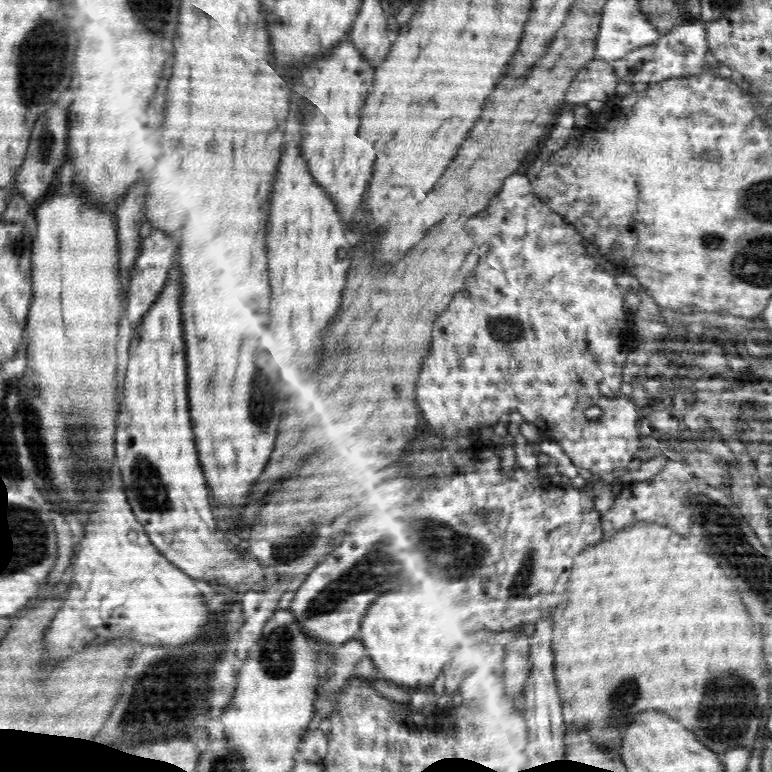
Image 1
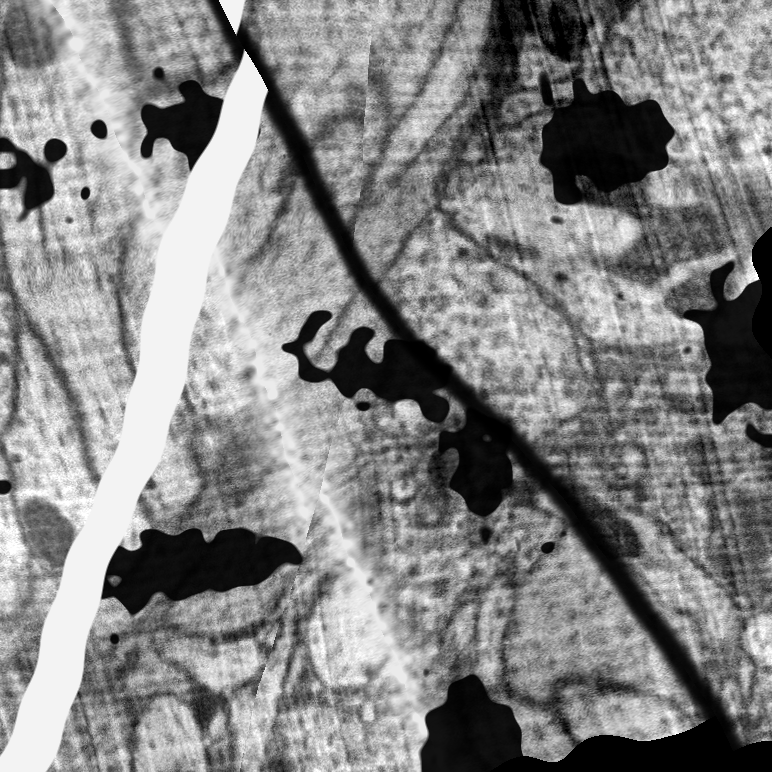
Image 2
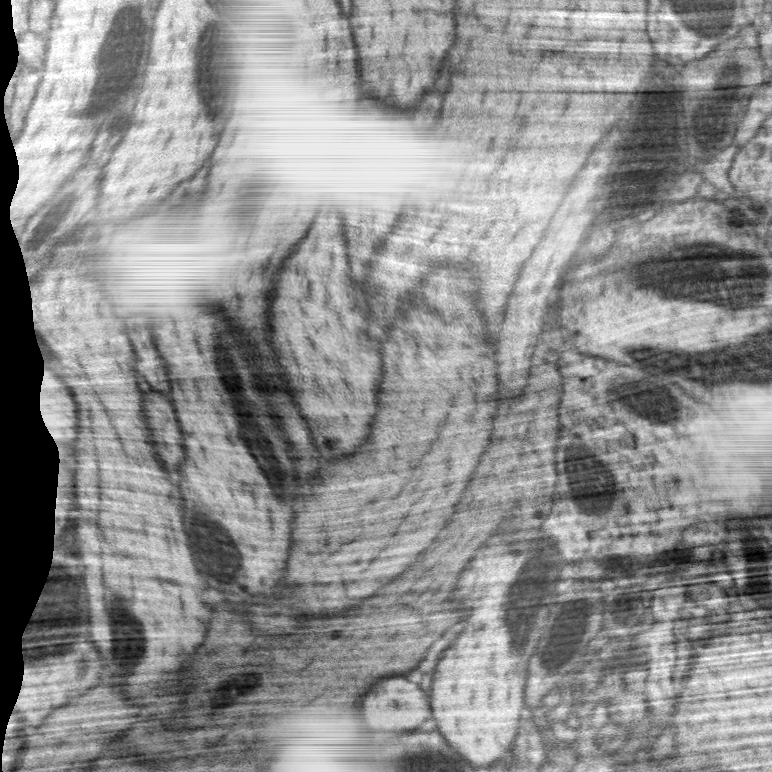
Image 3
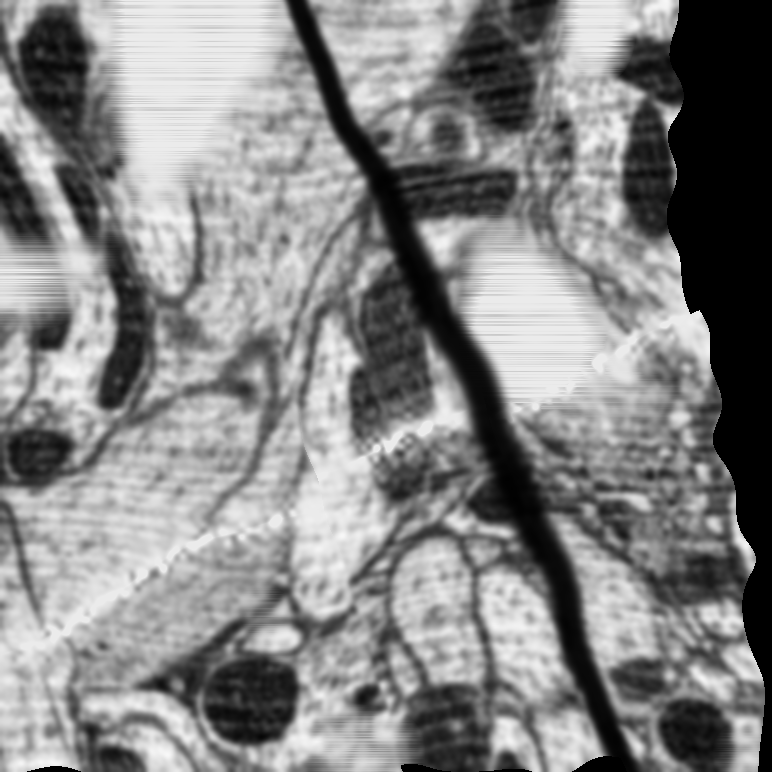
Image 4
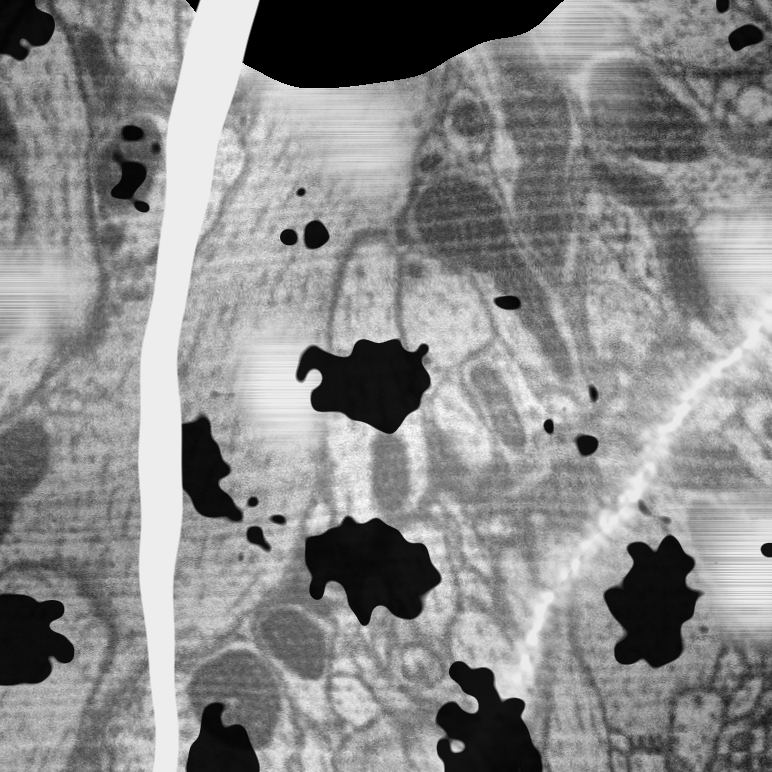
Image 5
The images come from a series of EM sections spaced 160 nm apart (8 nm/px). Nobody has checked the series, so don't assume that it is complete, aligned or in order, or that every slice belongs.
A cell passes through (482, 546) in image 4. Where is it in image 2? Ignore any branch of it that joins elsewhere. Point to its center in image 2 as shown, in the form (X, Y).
(460, 634)

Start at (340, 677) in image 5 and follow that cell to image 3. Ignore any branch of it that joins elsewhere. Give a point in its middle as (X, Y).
(396, 704)

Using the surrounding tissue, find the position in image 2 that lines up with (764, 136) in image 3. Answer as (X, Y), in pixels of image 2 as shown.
(618, 33)

